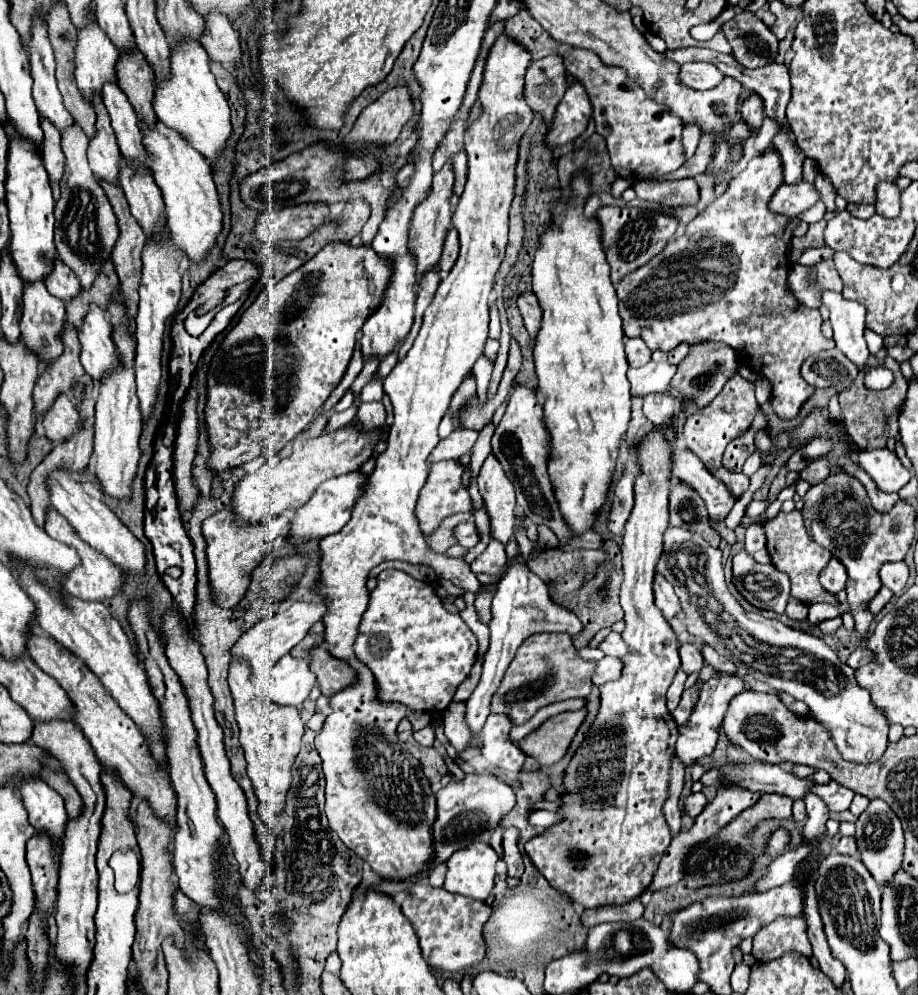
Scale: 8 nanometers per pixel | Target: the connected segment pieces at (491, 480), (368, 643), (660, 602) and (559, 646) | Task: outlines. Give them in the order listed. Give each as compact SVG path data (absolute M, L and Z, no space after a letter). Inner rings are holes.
M494 455L484 461L476 481L490 519L490 537L506 545L512 539L516 523L514 487Z
M386 569L378 575L378 585L370 595L368 611L360 623L354 653L374 673L380 701L402 703L412 711L442 713L452 703L456 687L470 675L476 661L476 649L478 643L470 627L460 619L460 615L452 615L444 609L430 583L416 581L408 573L394 569Z
M656 573L654 577L654 597L656 597L656 607L664 613L666 621L674 619L676 613L680 611L680 601L672 589L672 585L660 577L660 573Z
M536 633L520 645L518 653L508 665L504 681L492 697L490 713L508 713L514 725L522 725L544 705L574 697L584 699L592 687L590 675L594 667L596 663L580 659L568 633Z

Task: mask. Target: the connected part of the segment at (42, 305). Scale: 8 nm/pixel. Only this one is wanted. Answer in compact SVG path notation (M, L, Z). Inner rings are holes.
M44 281L40 285L24 285L24 297L22 297L22 317L20 317L20 331L22 331L22 341L26 343L28 349L32 349L42 363L54 361L62 353L62 325L66 317L66 303L52 297L46 291Z

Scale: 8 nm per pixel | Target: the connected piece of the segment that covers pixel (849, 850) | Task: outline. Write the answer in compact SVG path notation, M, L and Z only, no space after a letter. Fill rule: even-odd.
M840 837L838 845L836 845L836 851L838 851L838 853L844 853L844 855L858 855L854 837Z

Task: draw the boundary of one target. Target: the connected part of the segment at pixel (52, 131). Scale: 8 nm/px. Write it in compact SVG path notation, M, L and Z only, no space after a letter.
M40 117L40 127L44 131L44 141L42 141L44 167L48 169L50 181L60 181L64 173L64 153L60 149L60 131L46 117Z

